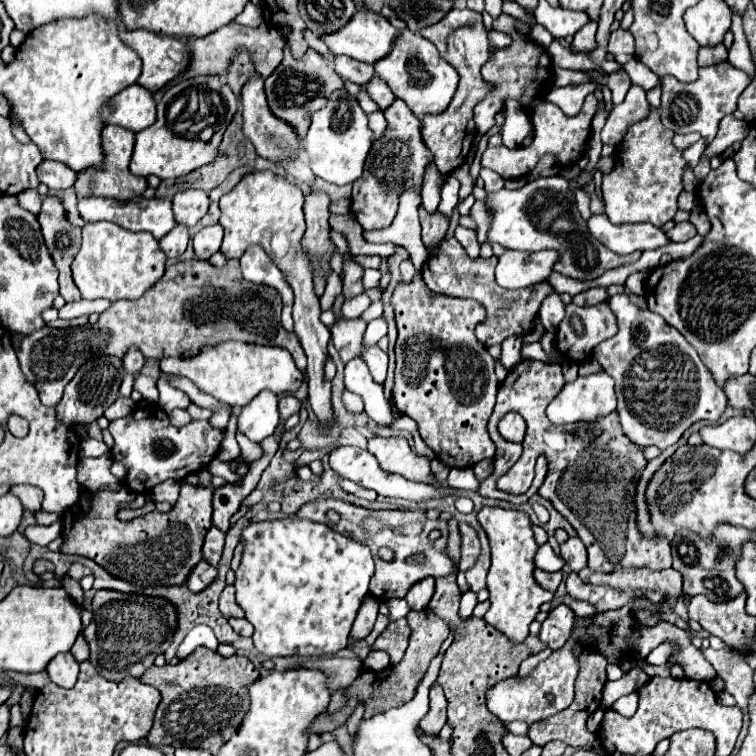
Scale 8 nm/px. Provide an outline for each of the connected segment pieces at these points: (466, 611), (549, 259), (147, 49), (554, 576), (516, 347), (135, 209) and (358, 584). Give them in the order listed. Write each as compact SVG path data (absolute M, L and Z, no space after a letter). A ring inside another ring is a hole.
M472 590L464 592L464 594L462 594L462 600L460 600L460 616L462 616L462 618L472 616L472 610L474 610L476 604L478 604L476 592L472 592Z
M508 250L498 258L496 282L502 288L510 290L542 282L554 272L558 256L560 254L556 250L540 250L540 252Z
M120 26L120 40L142 60L138 84L150 92L160 90L188 68L186 42L172 36L158 36L150 30L126 30Z
M540 568L534 570L534 580L544 588L544 590L550 590L550 592L556 592L560 580L562 580L562 572L544 572Z
M510 336L502 342L502 356L500 356L500 362L506 366L506 368L512 368L516 366L516 362L520 362L520 346L522 346L523 336Z
M138 196L138 198L132 198L132 200L110 200L110 198L80 198L78 200L78 212L80 216L84 218L84 222L98 222L98 220L108 220L108 222L114 222L122 228L128 228L128 230L134 230L134 232L150 232L154 234L154 238L162 238L166 236L174 226L176 226L176 220L174 220L174 214L172 214L172 200L170 198L144 198L144 196Z
M284 518L268 522L252 522L244 528L244 556L236 570L236 602L246 612L246 620L254 626L254 646L268 658L276 656L328 656L348 644L352 622L368 594L374 560L370 548L348 536L334 532L326 524L312 520Z

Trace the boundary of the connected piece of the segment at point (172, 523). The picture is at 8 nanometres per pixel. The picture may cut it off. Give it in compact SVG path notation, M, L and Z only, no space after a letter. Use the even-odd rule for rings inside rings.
M182 482L180 498L168 514L148 512L132 522L120 522L116 518L118 506L130 502L136 494L122 486L118 492L102 490L98 494L82 496L76 510L64 514L64 544L60 552L82 554L96 560L110 574L130 582L144 584L182 584L186 582L188 570L202 560L204 534L212 526L212 488Z

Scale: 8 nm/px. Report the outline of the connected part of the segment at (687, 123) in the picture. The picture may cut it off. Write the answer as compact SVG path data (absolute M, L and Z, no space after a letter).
M720 62L714 66L702 66L698 70L698 80L694 82L680 82L674 76L664 76L662 80L662 106L660 118L664 128L676 134L700 132L706 140L712 140L718 130L718 122L736 110L736 100L750 84L750 78L734 68L730 62Z

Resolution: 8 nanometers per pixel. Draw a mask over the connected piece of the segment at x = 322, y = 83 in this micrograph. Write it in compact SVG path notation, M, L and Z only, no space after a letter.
M286 44L284 60L266 80L266 96L268 96L270 110L278 118L292 122L292 126L296 126L300 136L304 136L310 126L312 112L318 110L320 106L324 106L324 102L326 102L324 94L330 94L332 90L340 88L340 84L342 84L342 78L330 68L330 64L314 48L308 48L302 58L294 58L290 52L290 46Z

